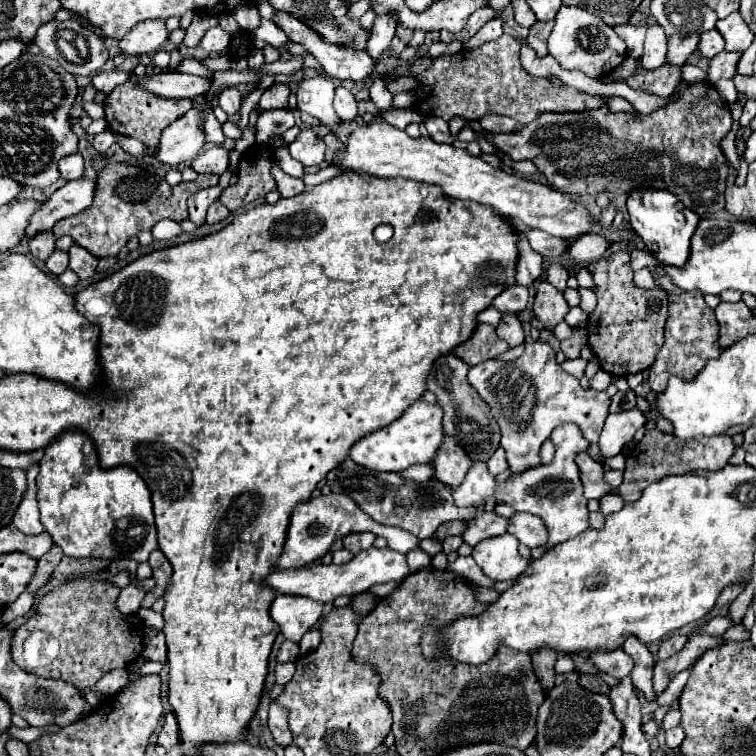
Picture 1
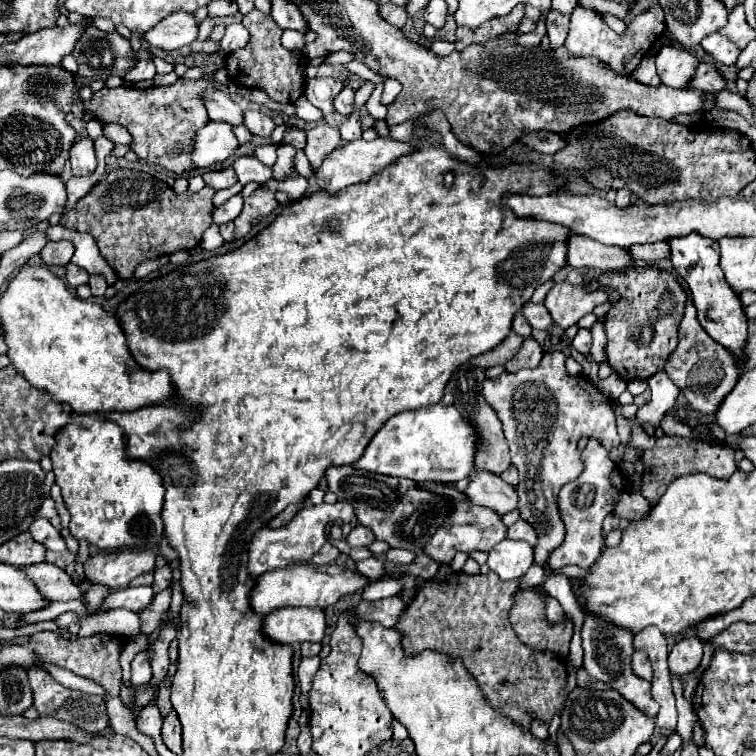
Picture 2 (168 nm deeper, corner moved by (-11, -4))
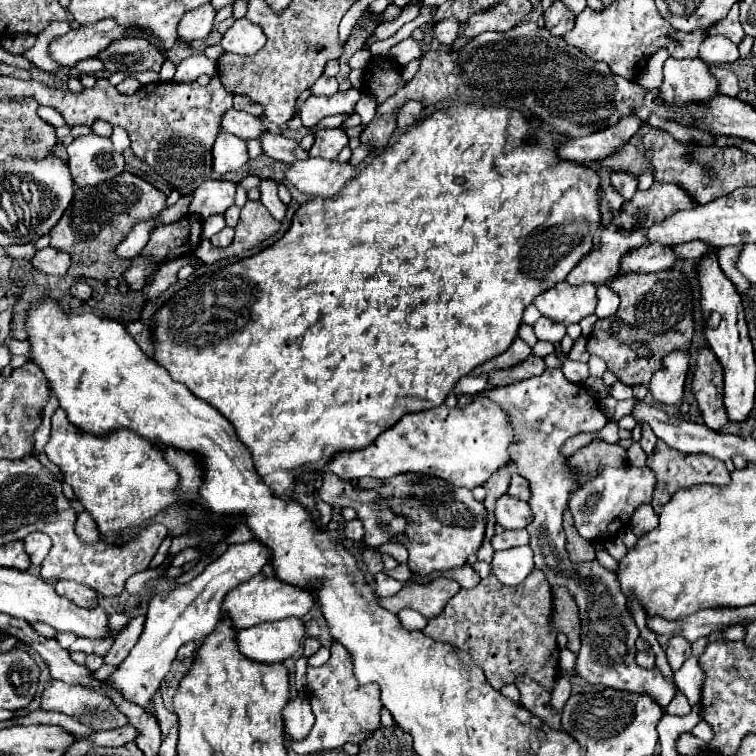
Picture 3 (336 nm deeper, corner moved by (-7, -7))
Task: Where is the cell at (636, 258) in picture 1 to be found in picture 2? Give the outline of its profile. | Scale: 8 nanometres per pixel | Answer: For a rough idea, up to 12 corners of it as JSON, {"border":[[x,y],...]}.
{"border":[[687,300],[665,364],[687,404],[713,416],[739,380],[733,354]]}

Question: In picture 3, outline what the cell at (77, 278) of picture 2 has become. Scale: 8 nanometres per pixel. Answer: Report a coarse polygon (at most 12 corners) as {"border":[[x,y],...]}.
{"border":[[75,281],[71,295],[83,301],[91,299],[91,287],[85,281]]}

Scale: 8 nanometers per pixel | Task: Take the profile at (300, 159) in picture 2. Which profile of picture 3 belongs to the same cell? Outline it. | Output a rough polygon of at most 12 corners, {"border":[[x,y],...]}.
{"border":[[273,131],[261,133],[271,159],[293,165],[309,157],[297,141]]}

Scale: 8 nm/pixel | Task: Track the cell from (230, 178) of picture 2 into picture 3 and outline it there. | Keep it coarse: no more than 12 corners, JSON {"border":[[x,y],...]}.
{"border":[[203,181],[189,213],[207,219],[235,203],[233,181]]}

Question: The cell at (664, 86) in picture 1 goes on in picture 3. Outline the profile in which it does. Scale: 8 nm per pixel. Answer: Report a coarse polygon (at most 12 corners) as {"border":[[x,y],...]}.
{"border":[[715,67],[709,71],[719,83],[719,93],[735,97],[739,83],[733,71]]}

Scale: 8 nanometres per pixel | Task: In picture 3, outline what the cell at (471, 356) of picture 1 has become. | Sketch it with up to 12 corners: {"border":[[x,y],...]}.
{"border":[[515,337],[505,353],[475,367],[471,375],[511,367],[531,355],[523,339]]}

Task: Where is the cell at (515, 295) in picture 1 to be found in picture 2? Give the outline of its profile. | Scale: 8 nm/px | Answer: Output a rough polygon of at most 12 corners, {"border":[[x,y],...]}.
{"border":[[527,302],[521,312],[537,330],[553,328],[551,314],[543,304]]}

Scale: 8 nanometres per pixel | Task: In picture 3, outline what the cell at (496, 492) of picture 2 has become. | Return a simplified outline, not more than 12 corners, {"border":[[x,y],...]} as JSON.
{"border":[[501,495],[495,519],[505,529],[523,529],[531,521],[527,503]]}

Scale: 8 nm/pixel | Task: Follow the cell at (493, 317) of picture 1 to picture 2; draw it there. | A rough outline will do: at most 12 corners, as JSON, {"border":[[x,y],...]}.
{"border":[[523,312],[513,320],[513,332],[523,338],[531,336],[533,328],[527,324]]}

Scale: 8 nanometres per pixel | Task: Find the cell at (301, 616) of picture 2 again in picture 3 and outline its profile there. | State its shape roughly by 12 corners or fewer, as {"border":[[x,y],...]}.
{"border":[[301,619],[259,623],[237,635],[245,657],[275,663],[305,639]]}

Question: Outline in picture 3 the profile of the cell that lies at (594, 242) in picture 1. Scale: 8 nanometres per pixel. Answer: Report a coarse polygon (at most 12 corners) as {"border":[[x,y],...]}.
{"border":[[691,241],[673,247],[675,257],[700,258],[711,245]]}

